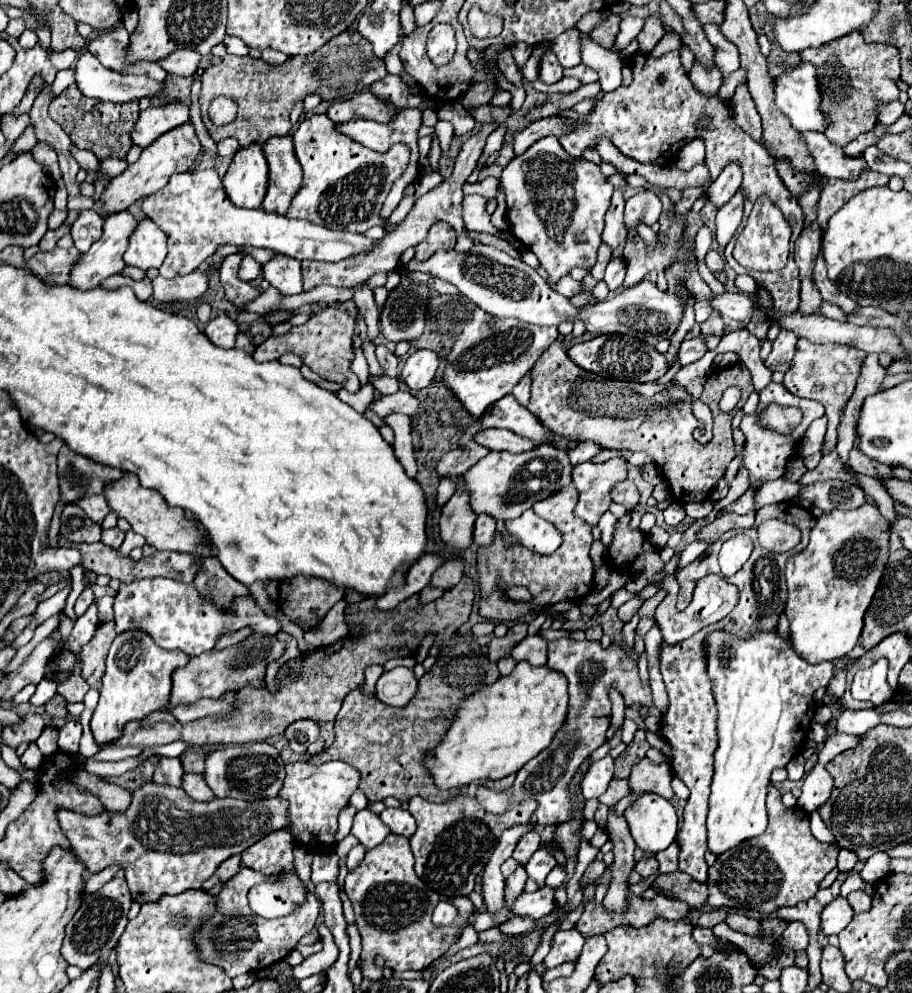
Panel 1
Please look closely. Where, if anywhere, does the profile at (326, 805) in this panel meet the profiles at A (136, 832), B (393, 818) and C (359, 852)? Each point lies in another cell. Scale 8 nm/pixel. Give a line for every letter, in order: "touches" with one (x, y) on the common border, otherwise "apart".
A: touches (287, 809)
B: apart
C: apart

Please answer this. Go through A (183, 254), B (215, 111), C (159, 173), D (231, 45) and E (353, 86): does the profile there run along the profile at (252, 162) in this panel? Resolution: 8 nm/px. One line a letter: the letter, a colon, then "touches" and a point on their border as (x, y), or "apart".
A: touches (232, 202)
B: apart
C: apart
D: apart
E: touches (251, 145)

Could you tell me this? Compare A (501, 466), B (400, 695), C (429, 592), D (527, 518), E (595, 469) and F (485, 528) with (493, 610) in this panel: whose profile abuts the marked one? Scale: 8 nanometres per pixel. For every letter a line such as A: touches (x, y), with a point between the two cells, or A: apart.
A: touches (550, 494)
B: apart
C: apart
D: touches (554, 526)
E: touches (574, 507)
F: touches (492, 543)

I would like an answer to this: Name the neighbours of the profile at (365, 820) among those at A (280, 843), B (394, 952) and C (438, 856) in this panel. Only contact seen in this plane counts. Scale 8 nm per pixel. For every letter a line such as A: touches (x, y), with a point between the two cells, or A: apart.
A: apart
B: touches (380, 843)
C: apart

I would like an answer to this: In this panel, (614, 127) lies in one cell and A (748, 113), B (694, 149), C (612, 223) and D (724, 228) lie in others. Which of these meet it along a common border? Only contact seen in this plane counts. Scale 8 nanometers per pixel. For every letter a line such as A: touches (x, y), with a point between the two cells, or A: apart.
A: touches (740, 126)
B: touches (689, 142)
C: apart
D: touches (742, 208)

